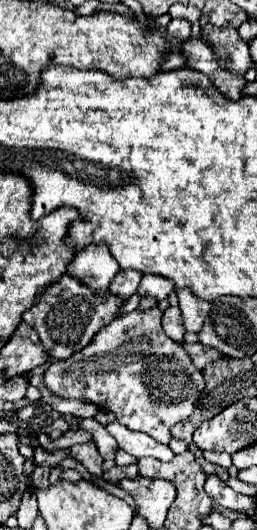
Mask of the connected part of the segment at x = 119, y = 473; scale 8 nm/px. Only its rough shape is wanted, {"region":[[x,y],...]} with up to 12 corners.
{"region":[[114,466],[104,472],[104,480],[120,482],[136,478],[138,466]]}

